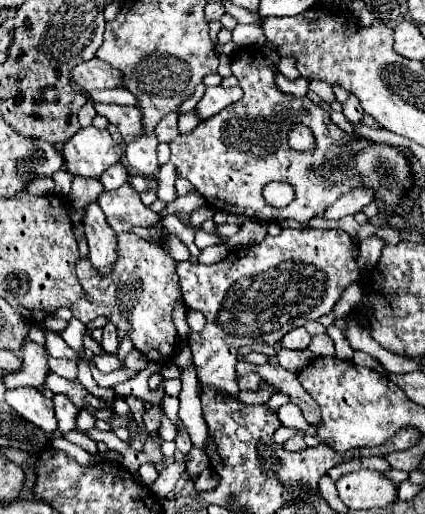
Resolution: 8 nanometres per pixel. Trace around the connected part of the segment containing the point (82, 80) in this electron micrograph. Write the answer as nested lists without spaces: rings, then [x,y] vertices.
[[[91,58],[87,62],[77,64],[69,78],[83,90],[91,92],[97,88],[119,88],[123,74],[117,72],[113,66],[109,66],[107,62],[99,60],[99,58]]]

